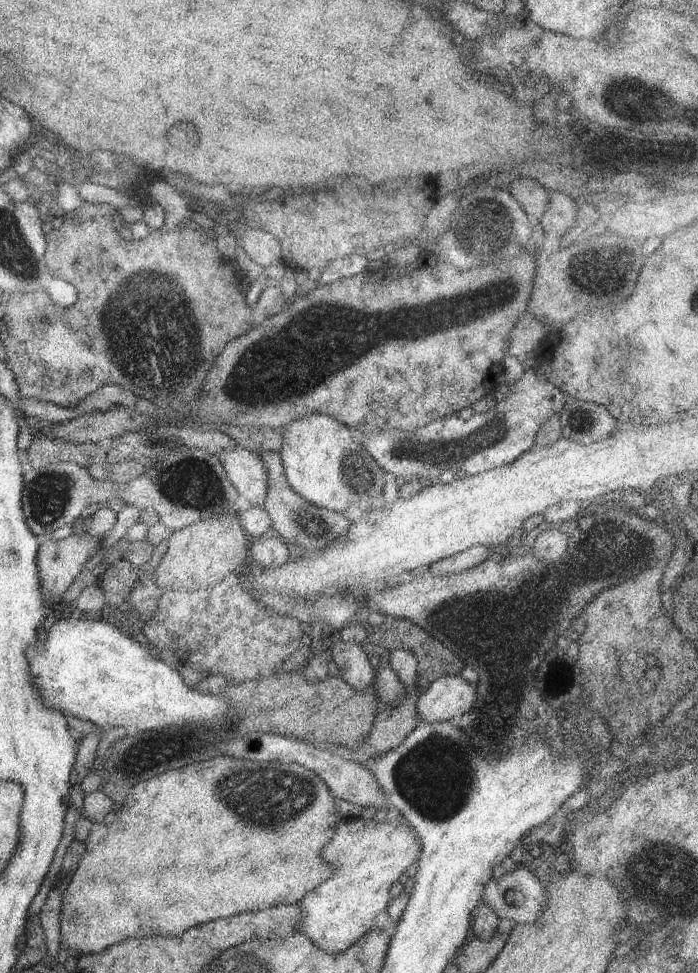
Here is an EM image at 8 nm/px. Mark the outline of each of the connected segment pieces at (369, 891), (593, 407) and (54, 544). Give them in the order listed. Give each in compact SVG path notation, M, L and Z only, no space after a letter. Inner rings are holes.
M340 818L332 838L321 850L321 857L331 865L333 875L296 903L299 907L296 932L306 935L330 955L350 948L373 929L374 918L392 899L394 882L405 877L408 867L418 862L421 848L418 834L404 818L394 822Z
M572 398L561 410L560 422L562 438L584 446L606 440L619 427L604 406Z
M74 534L62 540L52 538L40 544L35 562L41 593L44 596L63 595L86 562L101 552L100 546L101 543L98 544L94 538ZM97 546L99 551L94 551Z

